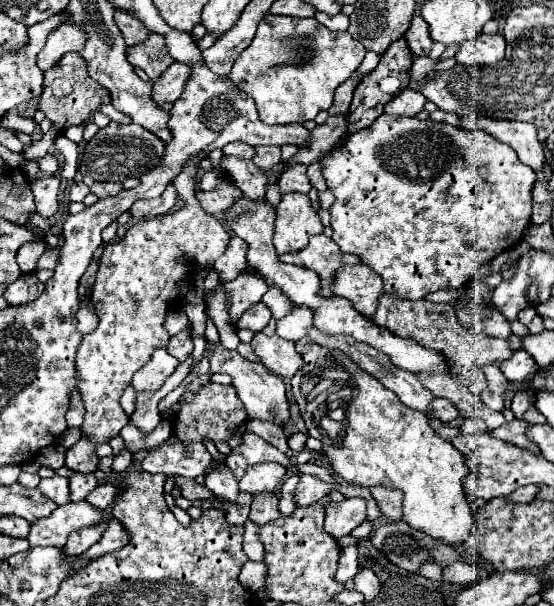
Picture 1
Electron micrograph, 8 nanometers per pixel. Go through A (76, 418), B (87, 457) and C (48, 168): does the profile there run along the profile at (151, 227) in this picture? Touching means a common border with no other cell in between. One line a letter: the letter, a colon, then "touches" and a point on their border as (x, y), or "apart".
A: touches (83, 407)
B: touches (89, 440)
C: apart

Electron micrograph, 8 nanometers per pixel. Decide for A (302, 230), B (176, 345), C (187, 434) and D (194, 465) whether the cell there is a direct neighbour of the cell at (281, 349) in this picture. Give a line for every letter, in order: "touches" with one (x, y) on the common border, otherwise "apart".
A: apart
B: apart
C: apart
D: apart

